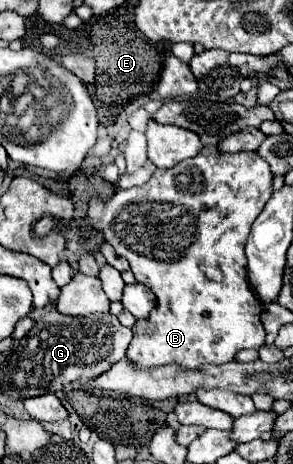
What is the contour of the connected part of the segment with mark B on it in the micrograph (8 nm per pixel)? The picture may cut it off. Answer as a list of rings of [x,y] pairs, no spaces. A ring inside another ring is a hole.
[[[205,146],[199,156],[183,160],[169,172],[155,172],[143,188],[117,190],[111,198],[91,198],[87,214],[69,222],[47,216],[35,224],[35,234],[45,236],[53,230],[73,228],[87,240],[91,232],[101,232],[115,252],[129,260],[135,280],[151,288],[157,296],[155,312],[147,320],[137,320],[133,326],[133,340],[127,356],[139,368],[157,368],[165,364],[179,364],[197,368],[203,364],[231,362],[239,350],[259,348],[265,342],[265,330],[259,320],[263,304],[255,298],[247,284],[245,240],[255,218],[271,198],[271,170],[257,152],[223,154],[215,146]]]

